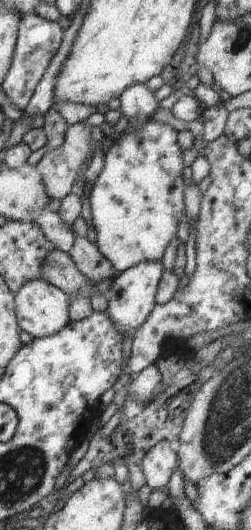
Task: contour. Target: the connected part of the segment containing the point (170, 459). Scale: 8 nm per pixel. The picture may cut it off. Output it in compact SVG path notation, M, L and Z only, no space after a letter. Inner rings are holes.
M165 440L160 441L140 462L145 485L153 491L164 491L177 465L178 459L174 445Z

